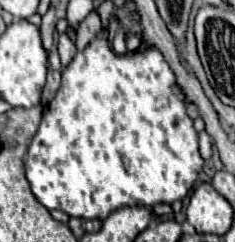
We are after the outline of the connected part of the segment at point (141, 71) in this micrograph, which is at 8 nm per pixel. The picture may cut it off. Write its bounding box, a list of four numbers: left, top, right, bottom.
[25,29,205,219]

